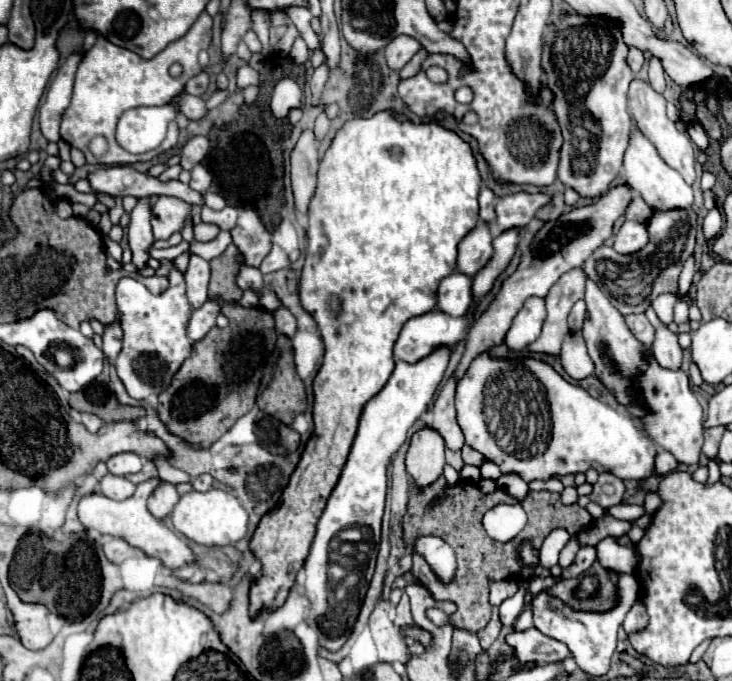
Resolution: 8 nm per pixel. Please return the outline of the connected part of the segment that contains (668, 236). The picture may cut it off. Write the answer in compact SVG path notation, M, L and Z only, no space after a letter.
M689 208L685 212L653 212L649 224L649 244L635 254L619 254L613 248L597 248L583 264L585 274L601 288L609 302L625 316L645 312L651 304L651 294L677 292L677 278L685 260L695 248L697 216Z

